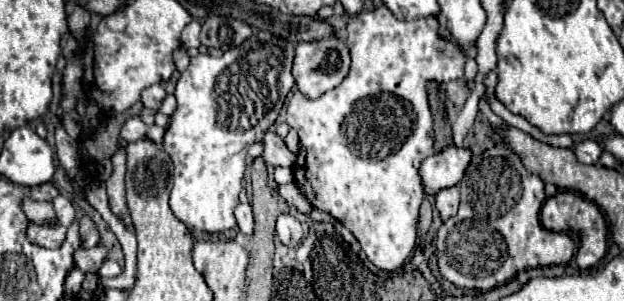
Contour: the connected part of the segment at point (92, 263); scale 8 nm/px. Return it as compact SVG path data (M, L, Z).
M97 245L93 249L79 249L77 253L73 253L73 261L83 273L97 273L105 261L105 255L107 249L103 245Z

